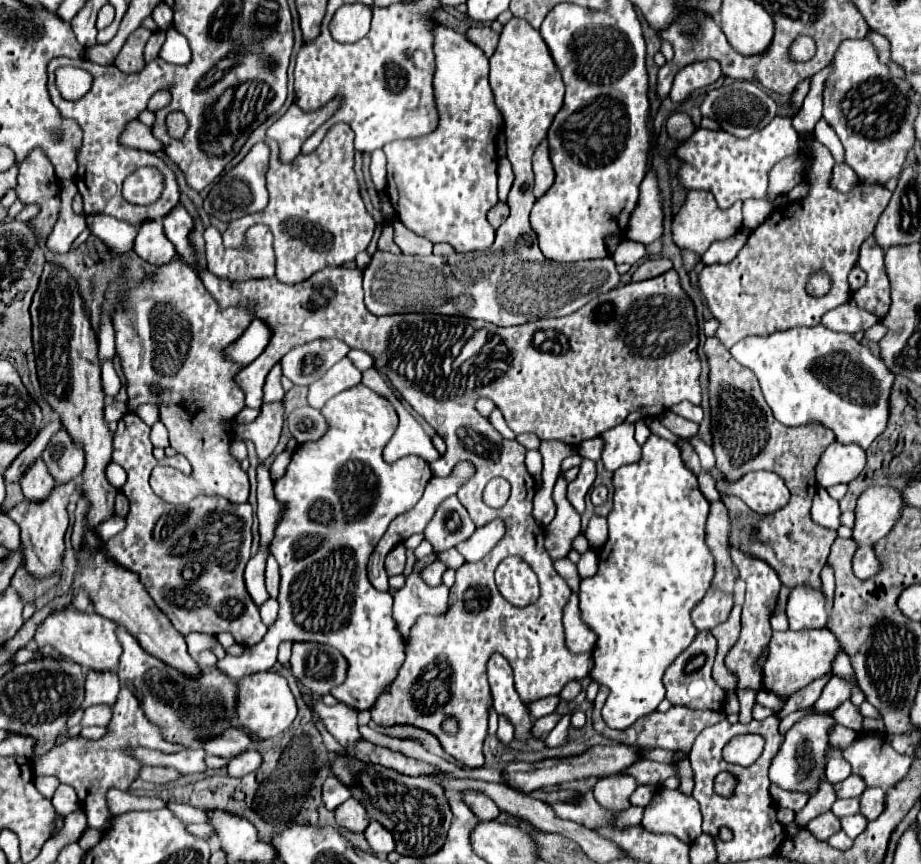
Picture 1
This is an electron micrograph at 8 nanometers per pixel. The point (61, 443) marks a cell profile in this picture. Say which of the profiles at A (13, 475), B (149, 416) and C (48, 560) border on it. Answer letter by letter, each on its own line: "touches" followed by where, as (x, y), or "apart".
A: touches (48, 442)
B: apart
C: touches (66, 482)

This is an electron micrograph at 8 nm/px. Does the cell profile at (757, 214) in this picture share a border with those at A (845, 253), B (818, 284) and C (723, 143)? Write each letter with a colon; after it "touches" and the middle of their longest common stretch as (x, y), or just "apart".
A: touches (763, 221)
B: apart
C: touches (754, 199)

